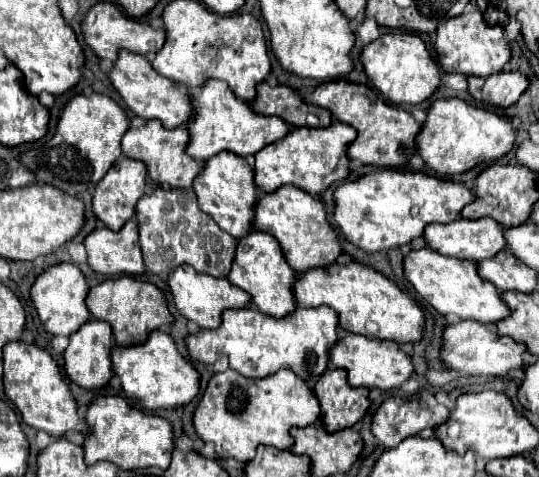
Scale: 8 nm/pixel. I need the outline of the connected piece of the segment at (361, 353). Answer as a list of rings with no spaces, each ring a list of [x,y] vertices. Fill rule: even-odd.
[[[343,334],[343,338],[329,352],[331,364],[335,368],[343,368],[349,374],[349,382],[353,386],[391,390],[401,386],[413,374],[411,358],[391,340],[375,340],[357,334]]]

